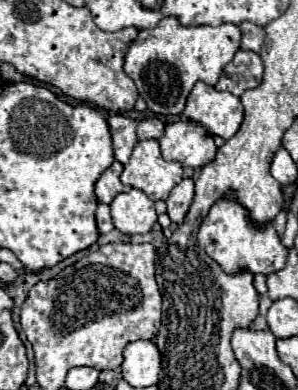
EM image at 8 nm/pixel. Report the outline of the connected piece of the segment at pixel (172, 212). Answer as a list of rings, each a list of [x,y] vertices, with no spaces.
[[[182,179],[172,193],[166,199],[168,205],[168,215],[172,219],[172,223],[182,223],[184,215],[188,213],[188,207],[192,203],[194,197],[194,179]]]

